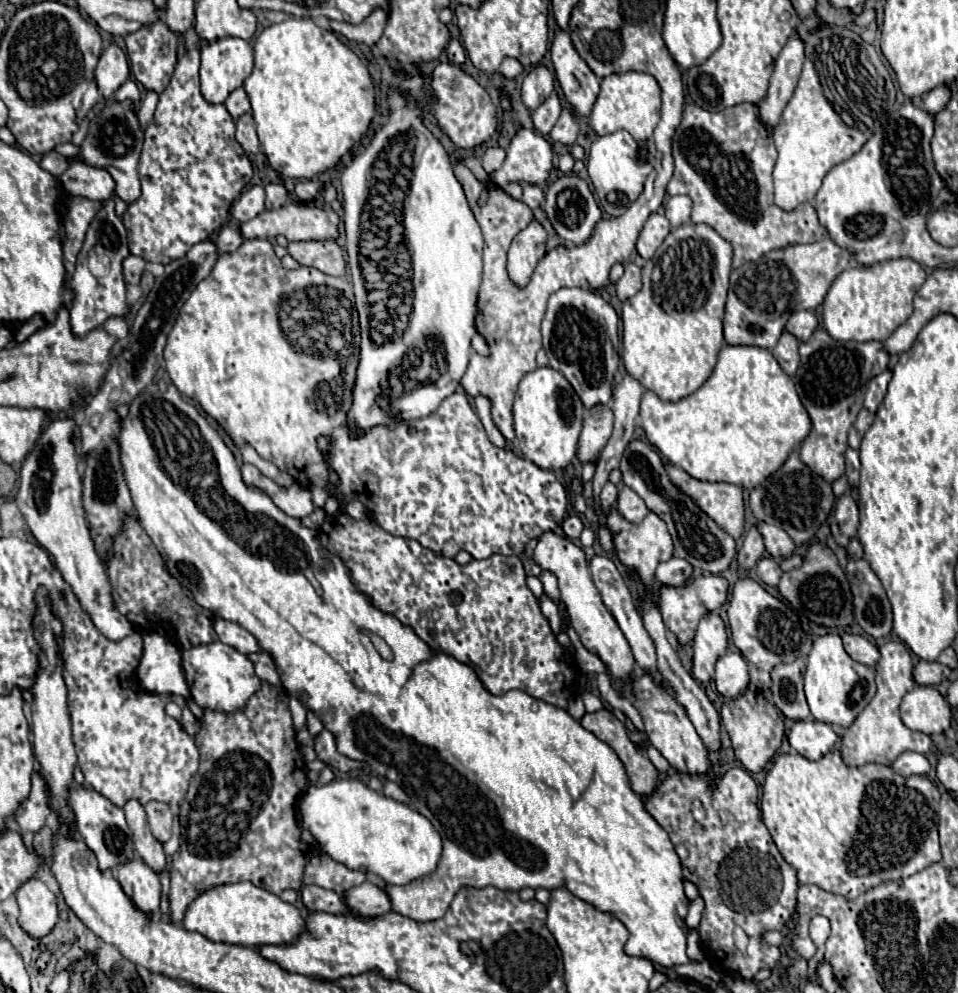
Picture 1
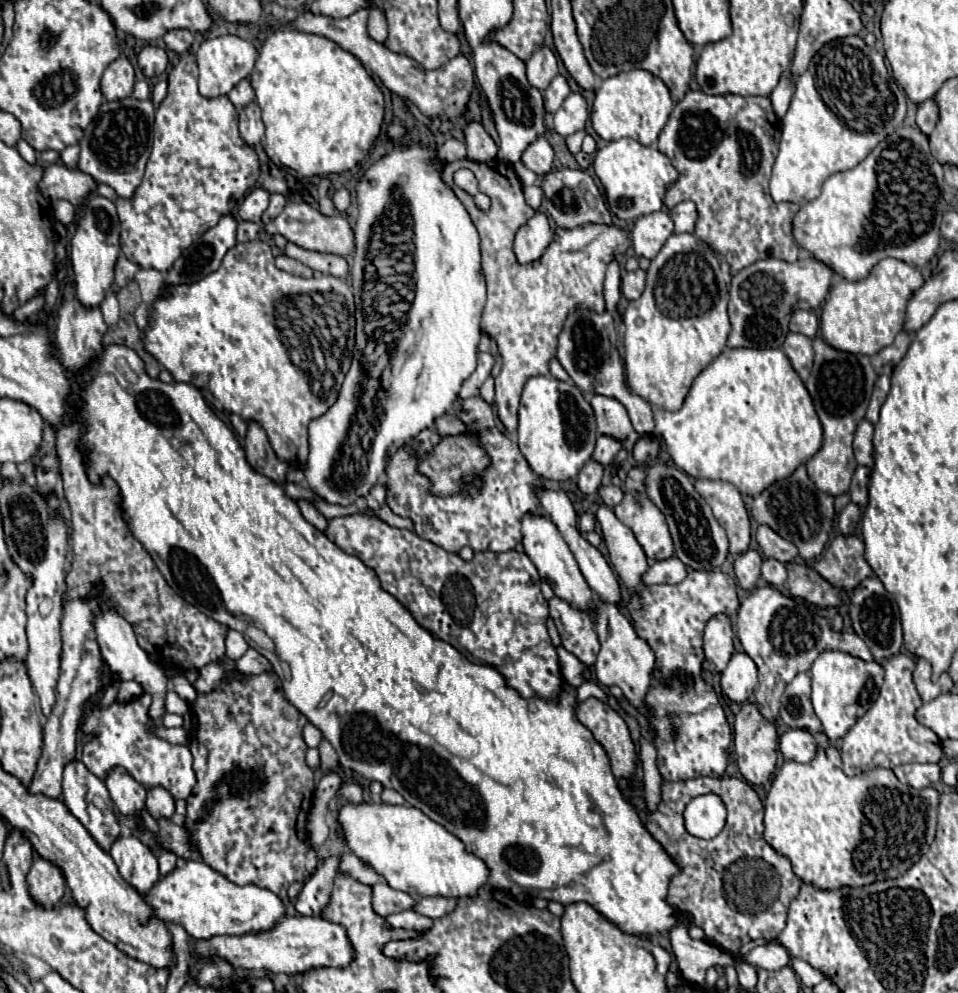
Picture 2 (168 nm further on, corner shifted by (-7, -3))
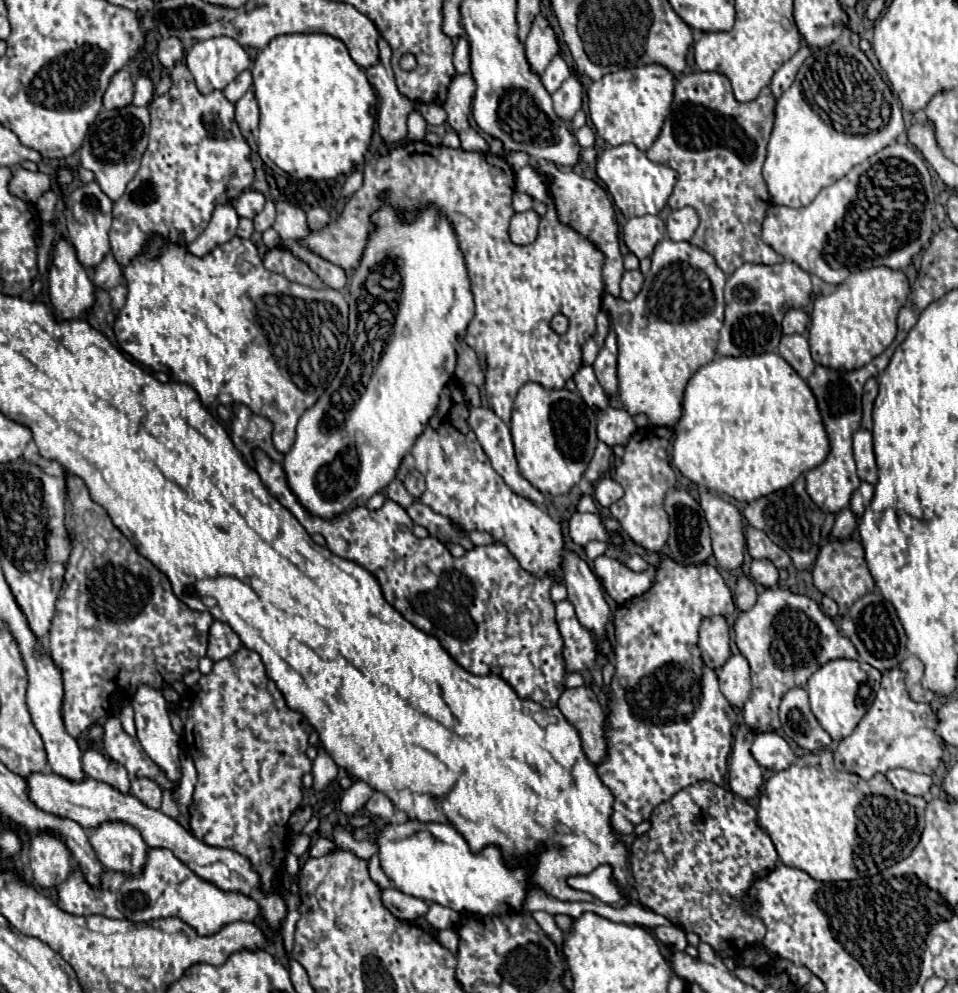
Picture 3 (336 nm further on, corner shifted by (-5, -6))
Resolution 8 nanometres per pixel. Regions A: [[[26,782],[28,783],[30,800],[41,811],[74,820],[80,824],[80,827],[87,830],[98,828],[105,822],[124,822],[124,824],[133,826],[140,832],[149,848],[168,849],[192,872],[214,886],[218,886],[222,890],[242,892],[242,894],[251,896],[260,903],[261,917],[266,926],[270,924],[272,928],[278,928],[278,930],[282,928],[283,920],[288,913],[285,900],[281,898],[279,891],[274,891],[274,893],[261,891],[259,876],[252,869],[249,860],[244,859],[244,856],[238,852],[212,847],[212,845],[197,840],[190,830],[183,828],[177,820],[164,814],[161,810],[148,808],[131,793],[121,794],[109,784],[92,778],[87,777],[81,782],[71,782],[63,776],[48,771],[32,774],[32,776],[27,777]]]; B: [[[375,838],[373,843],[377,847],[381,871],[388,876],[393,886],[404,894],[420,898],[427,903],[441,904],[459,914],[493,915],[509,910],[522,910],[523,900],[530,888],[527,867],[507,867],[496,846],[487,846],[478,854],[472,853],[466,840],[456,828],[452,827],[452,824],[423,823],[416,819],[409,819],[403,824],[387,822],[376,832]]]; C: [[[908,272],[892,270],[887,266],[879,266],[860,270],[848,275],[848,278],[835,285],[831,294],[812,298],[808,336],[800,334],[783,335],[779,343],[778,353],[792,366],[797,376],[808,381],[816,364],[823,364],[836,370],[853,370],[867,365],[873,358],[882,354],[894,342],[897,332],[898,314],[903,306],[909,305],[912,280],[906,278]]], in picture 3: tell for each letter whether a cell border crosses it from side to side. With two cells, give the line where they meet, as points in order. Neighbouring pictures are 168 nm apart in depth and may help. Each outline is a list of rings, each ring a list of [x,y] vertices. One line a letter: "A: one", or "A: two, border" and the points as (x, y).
A: one
B: one
C: two, border (807, 336), (810, 355), (815, 364)

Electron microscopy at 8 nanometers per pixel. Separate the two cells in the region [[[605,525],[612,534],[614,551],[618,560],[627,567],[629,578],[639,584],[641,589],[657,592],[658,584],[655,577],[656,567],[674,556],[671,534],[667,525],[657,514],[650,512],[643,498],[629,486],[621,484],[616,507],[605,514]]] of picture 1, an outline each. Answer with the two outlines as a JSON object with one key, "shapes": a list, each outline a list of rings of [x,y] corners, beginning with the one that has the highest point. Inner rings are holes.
{"shapes":[[[[624,484],[619,486],[619,495],[615,509],[619,511],[619,515],[624,520],[632,524],[641,523],[650,512],[643,498],[635,490]]],[[[611,509],[605,514],[605,525],[612,534],[614,551],[618,560],[627,567],[629,578],[639,584],[641,589],[657,592],[658,584],[655,577],[656,567],[674,556],[674,547],[671,534],[668,534],[667,525],[654,512],[649,512],[647,517],[639,524],[632,524],[624,520],[617,509]]]]}

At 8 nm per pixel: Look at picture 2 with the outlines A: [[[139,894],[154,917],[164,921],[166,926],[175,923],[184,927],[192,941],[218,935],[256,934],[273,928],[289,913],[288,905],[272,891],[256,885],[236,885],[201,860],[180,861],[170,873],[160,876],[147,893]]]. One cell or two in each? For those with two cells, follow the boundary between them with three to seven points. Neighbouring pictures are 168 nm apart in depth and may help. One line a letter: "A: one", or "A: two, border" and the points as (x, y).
A: one

